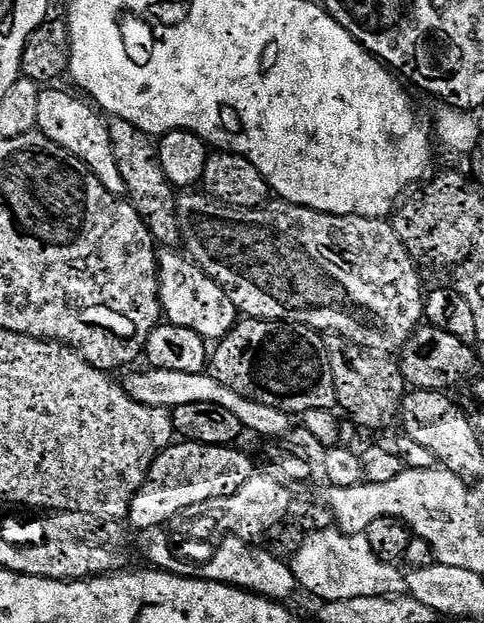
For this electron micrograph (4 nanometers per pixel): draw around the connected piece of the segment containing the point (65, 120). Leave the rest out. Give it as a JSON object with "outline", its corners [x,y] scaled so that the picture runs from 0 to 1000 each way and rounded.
{"outline":[[[89,141],[81,148],[74,193],[79,213],[110,225],[110,231],[134,238],[134,244],[167,255],[196,278],[200,289],[209,289],[209,295],[219,305],[248,315],[260,313],[258,289],[250,289],[250,276],[242,276],[229,210],[215,185],[186,162],[174,161],[169,156],[153,157],[151,152],[136,151],[130,144],[105,143],[114,141]]]}

